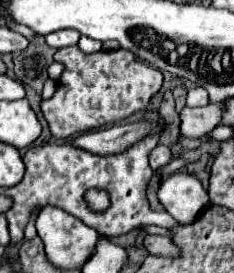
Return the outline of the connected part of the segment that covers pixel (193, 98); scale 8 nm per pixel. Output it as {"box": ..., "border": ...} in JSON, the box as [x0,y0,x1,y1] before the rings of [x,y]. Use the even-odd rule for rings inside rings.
{"box":[187,87,209,107],"border":[[[193,87],[189,93],[187,93],[187,107],[203,107],[209,103],[209,95],[207,95],[207,89],[203,87]]]}

